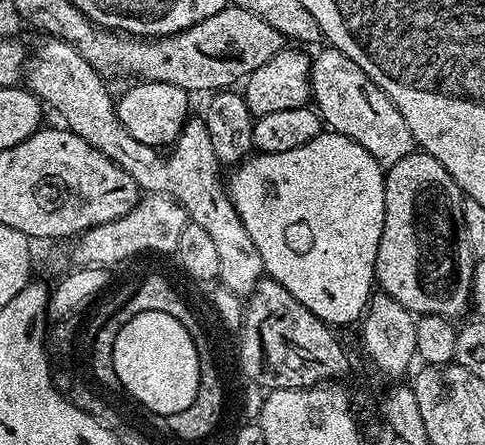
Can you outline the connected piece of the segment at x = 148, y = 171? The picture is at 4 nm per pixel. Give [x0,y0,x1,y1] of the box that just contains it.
[27,36,266,299]

